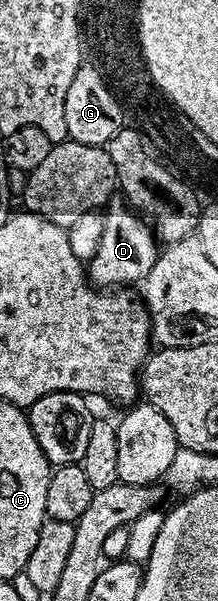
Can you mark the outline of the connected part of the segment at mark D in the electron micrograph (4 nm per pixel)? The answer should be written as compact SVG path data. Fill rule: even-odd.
M110 197L108 205L104 206L104 213L101 234L97 237L97 250L94 251L93 258L87 261L87 276L97 287L136 286L144 281L147 271L155 267L159 242L153 230L149 228L149 223L129 208L124 197Z

